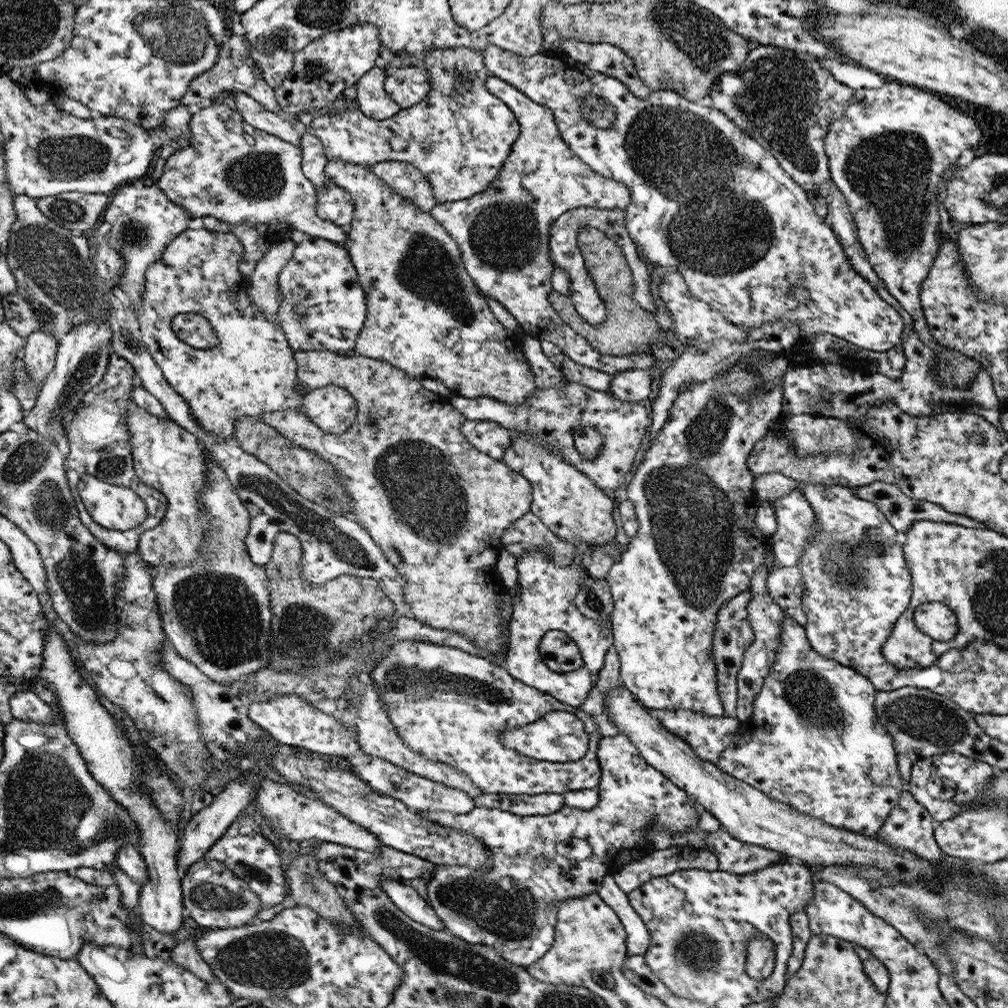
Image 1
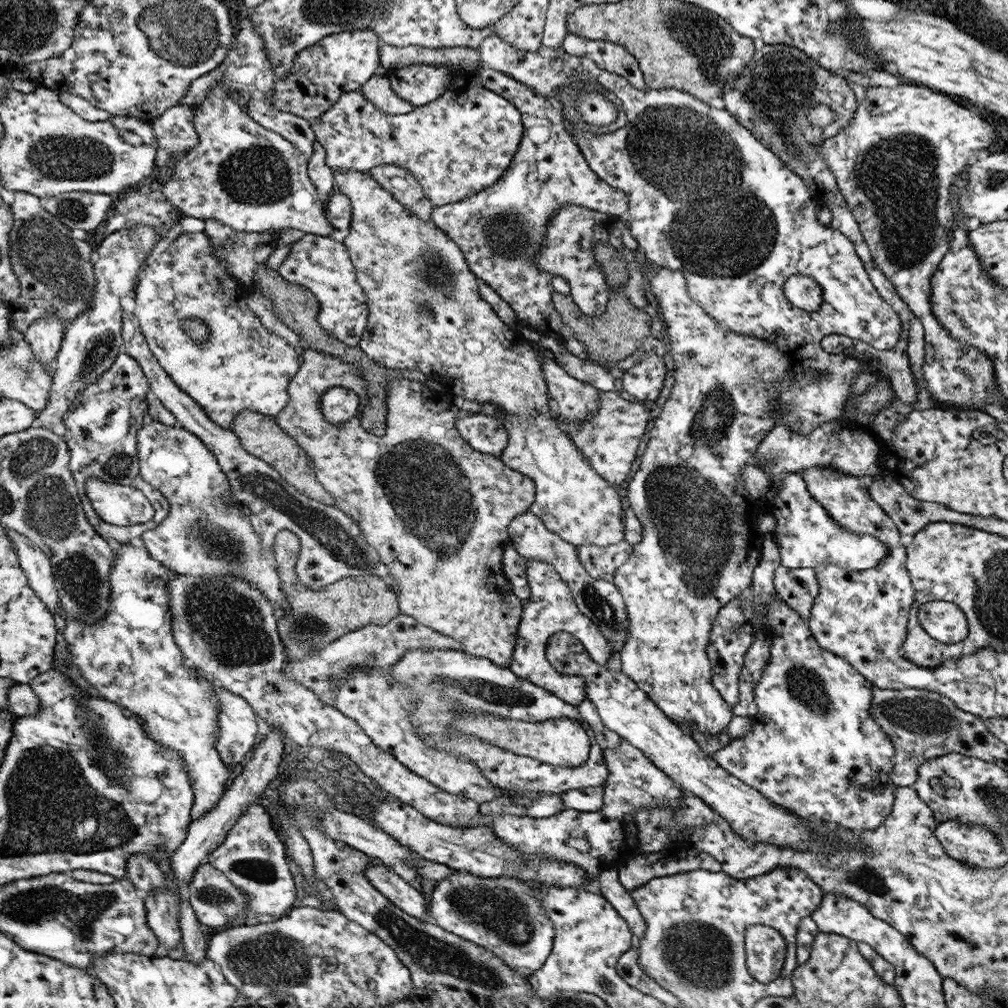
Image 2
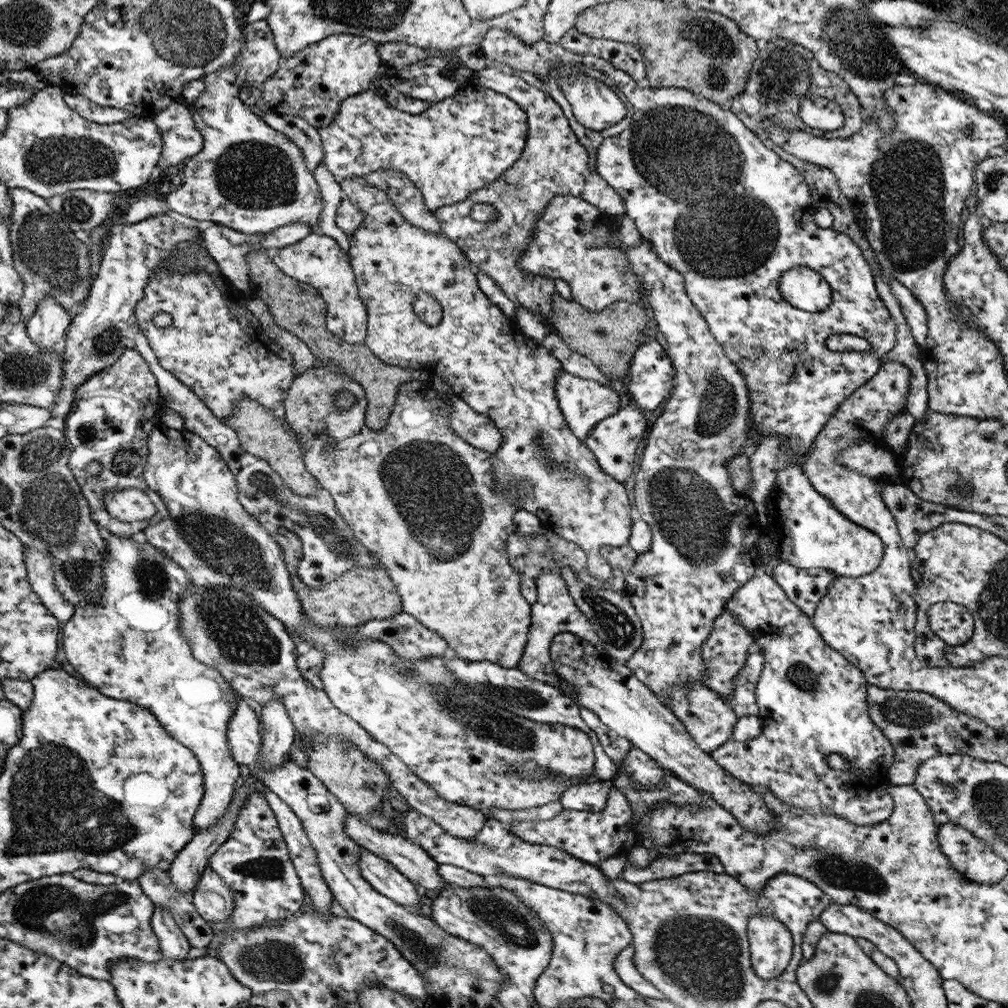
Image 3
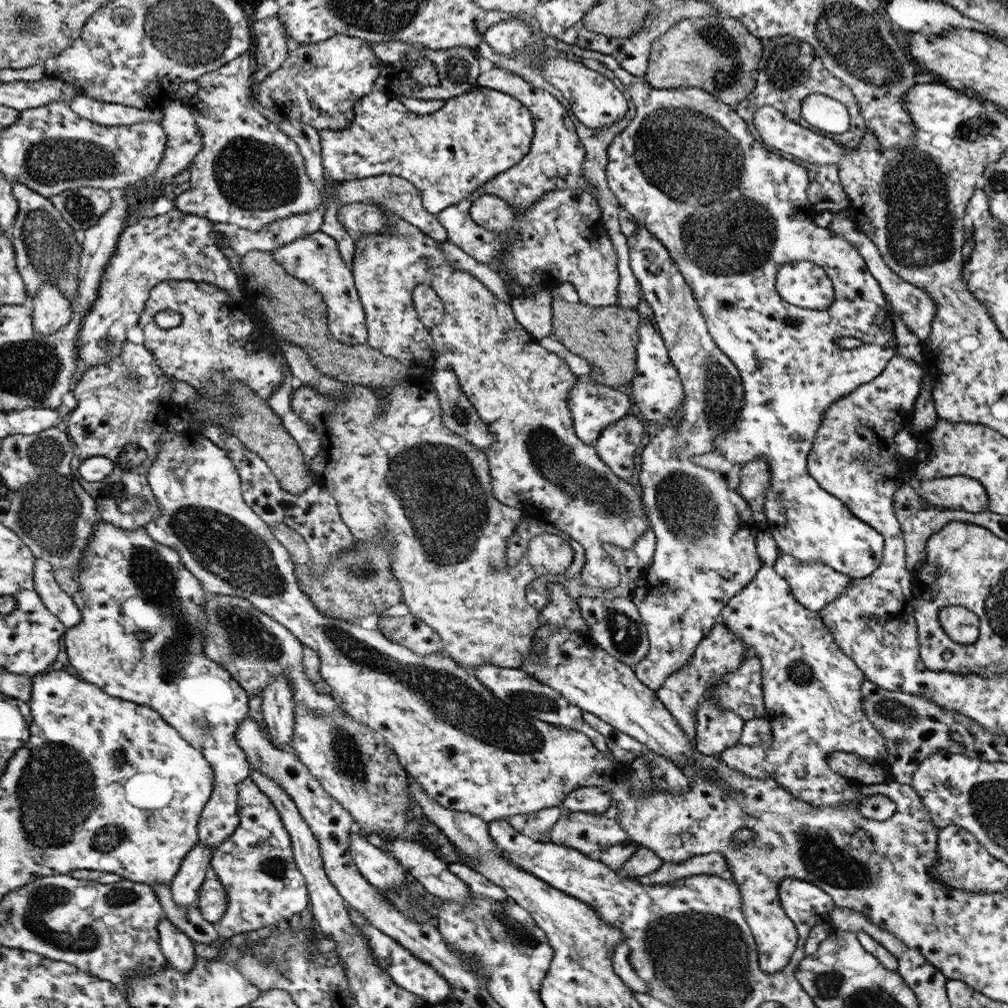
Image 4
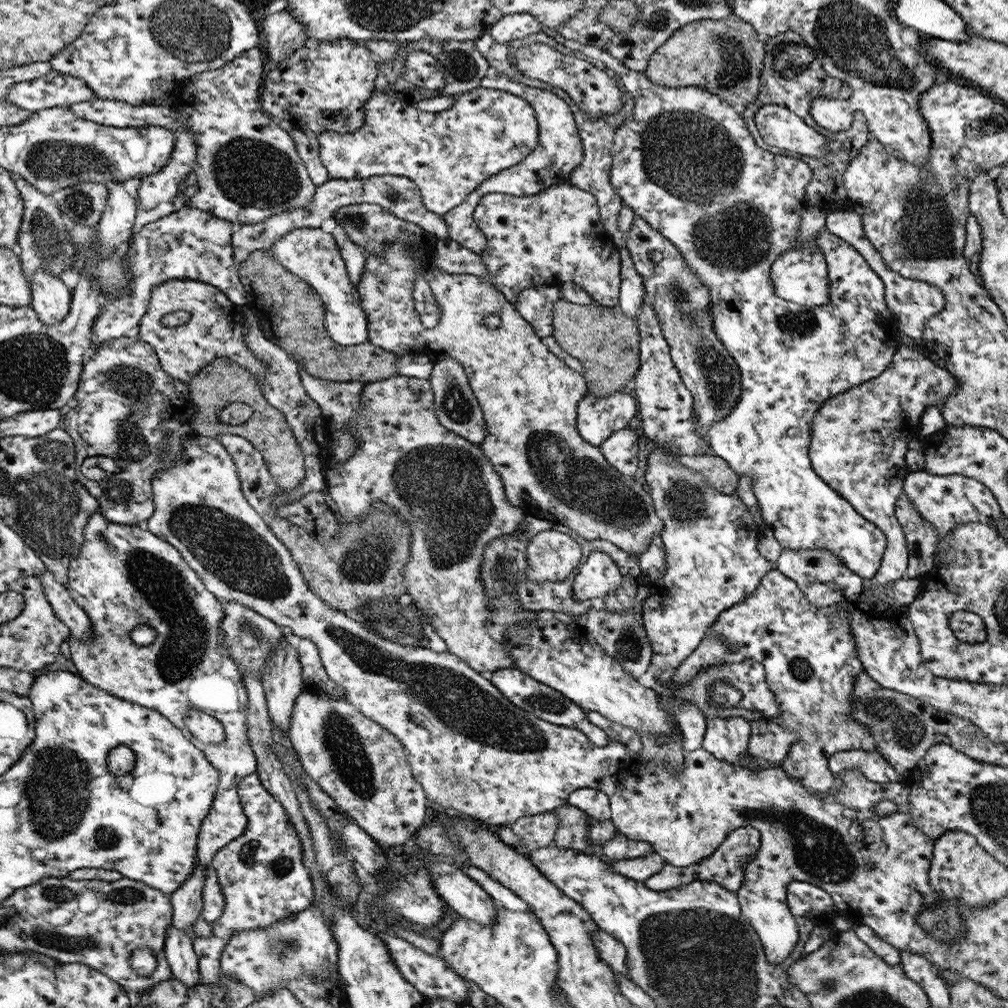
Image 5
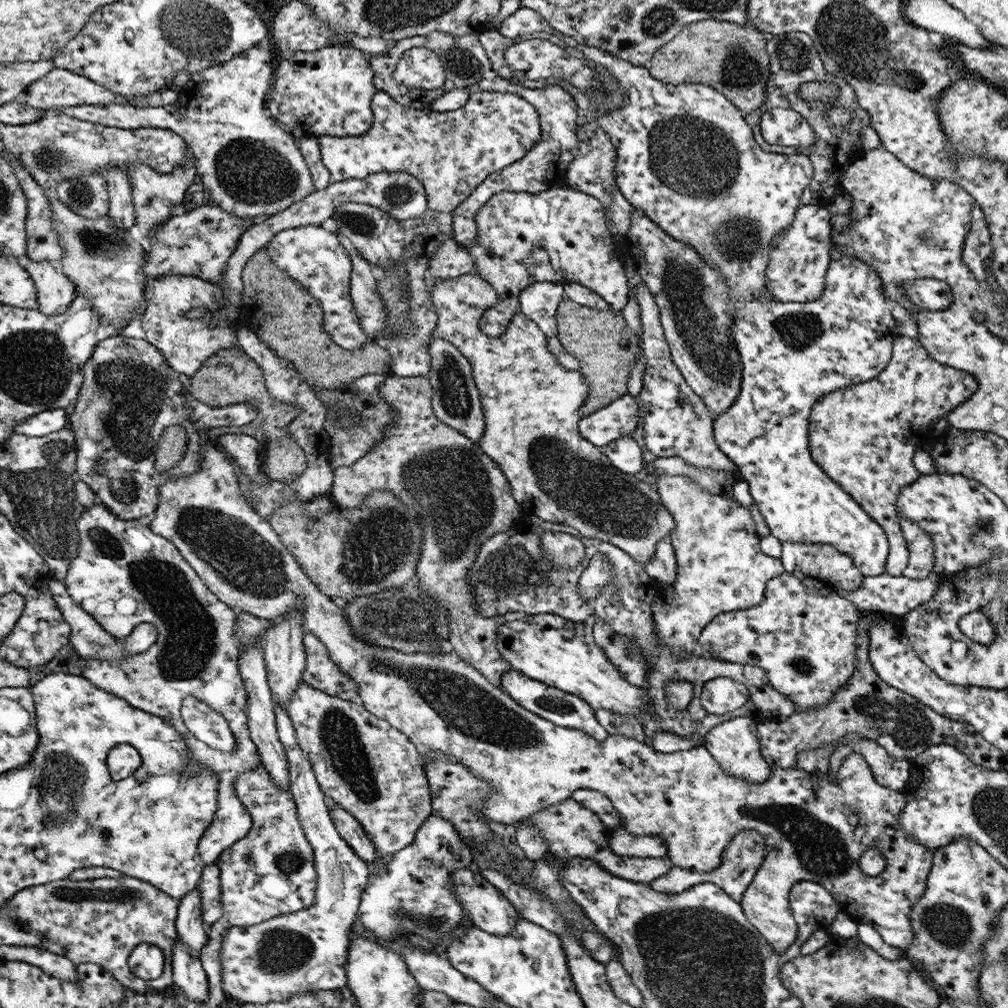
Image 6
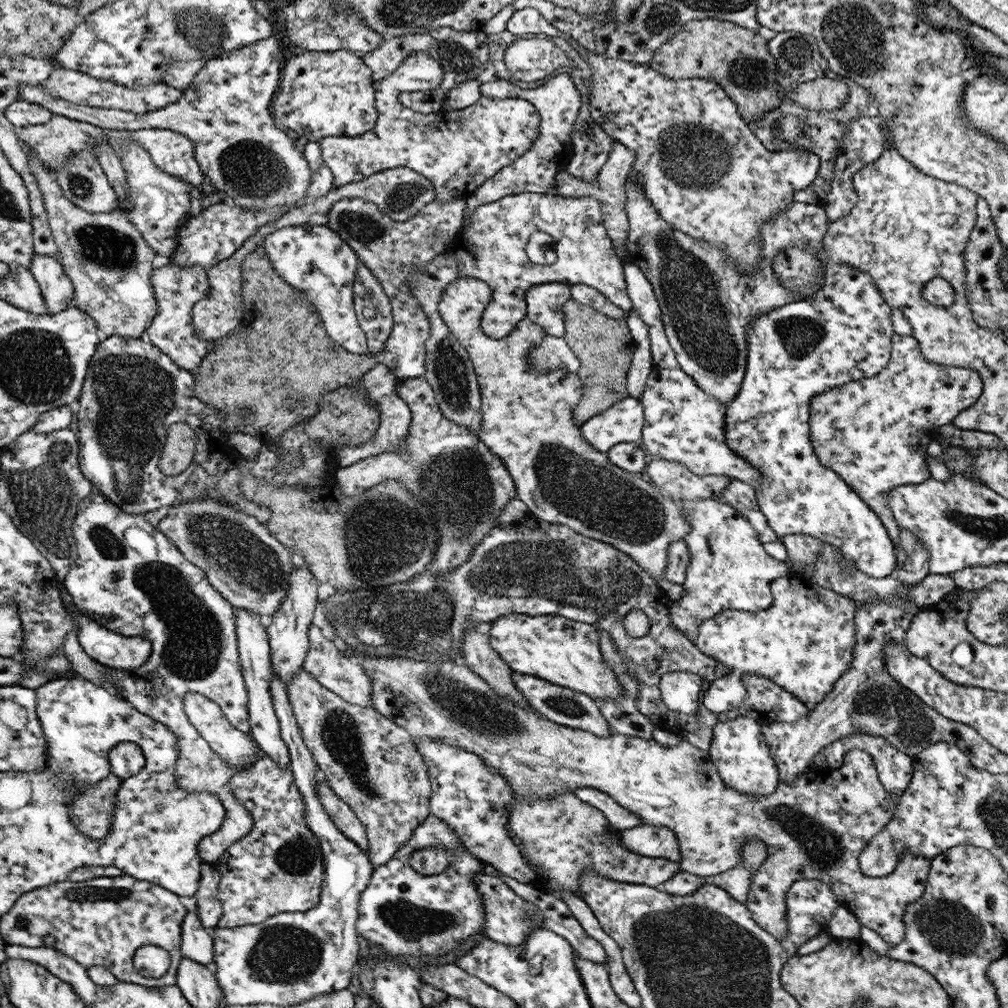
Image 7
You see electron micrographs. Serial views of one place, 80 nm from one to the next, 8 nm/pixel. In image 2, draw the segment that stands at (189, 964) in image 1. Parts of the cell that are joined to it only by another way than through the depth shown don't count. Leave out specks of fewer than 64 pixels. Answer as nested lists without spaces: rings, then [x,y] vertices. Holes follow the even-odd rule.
[[[181,899],[179,923],[182,933],[182,950],[185,952],[183,959],[188,962],[202,963],[207,958],[205,950],[208,948],[209,940],[206,939],[206,930],[200,929],[200,919],[197,918],[196,911],[189,905],[188,900]]]

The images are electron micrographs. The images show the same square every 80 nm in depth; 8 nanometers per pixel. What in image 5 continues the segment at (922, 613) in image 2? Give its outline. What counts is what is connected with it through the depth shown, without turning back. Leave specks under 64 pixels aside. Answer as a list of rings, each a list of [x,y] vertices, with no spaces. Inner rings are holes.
[[[954,611],[947,620],[960,643],[979,645],[986,640],[986,627],[981,616],[967,611]]]

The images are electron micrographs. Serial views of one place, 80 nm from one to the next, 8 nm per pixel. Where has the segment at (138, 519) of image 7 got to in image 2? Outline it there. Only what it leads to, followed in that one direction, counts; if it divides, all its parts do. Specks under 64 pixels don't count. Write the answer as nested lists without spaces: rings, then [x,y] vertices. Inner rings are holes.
[[[131,542],[129,544],[113,543],[117,552],[117,560],[113,564],[113,569],[110,573],[110,588],[112,590],[112,604],[109,606],[109,614],[102,620],[95,622],[92,626],[86,622],[80,622],[79,620],[73,620],[73,618],[67,618],[64,622],[64,632],[60,635],[60,639],[63,641],[63,645],[71,654],[72,664],[76,665],[78,670],[82,673],[82,676],[98,690],[103,698],[109,699],[110,702],[121,703],[128,710],[132,710],[134,714],[138,714],[141,717],[141,722],[145,722],[146,731],[150,732],[150,736],[153,736],[154,740],[162,744],[162,747],[170,748],[172,750],[180,750],[182,756],[185,756],[187,766],[189,766],[192,783],[194,786],[194,792],[196,792],[197,800],[192,809],[192,818],[197,819],[206,816],[208,812],[212,812],[215,807],[221,802],[222,798],[229,790],[229,784],[232,782],[232,777],[235,775],[233,767],[226,764],[225,760],[222,760],[221,751],[218,750],[218,733],[221,732],[221,728],[217,724],[218,709],[220,709],[220,698],[213,693],[213,686],[217,684],[216,680],[211,676],[205,678],[205,675],[196,666],[193,666],[184,655],[184,651],[177,645],[175,639],[174,630],[172,629],[173,615],[170,609],[169,602],[169,582],[173,581],[173,578],[178,578],[178,572],[174,571],[172,567],[164,565],[164,562],[158,562],[154,560],[146,550],[144,544],[139,542]]]

